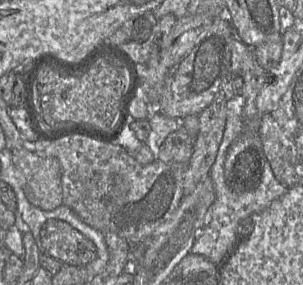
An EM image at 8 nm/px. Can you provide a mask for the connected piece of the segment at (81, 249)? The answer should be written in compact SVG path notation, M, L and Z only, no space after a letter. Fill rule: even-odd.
M48 220L40 230L41 253L63 265L86 266L96 257L95 244L65 221Z

